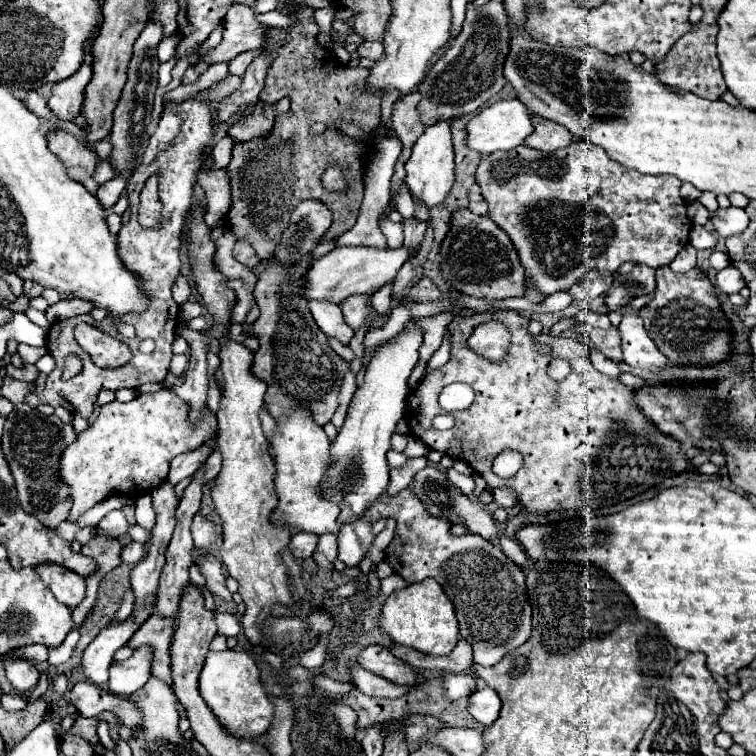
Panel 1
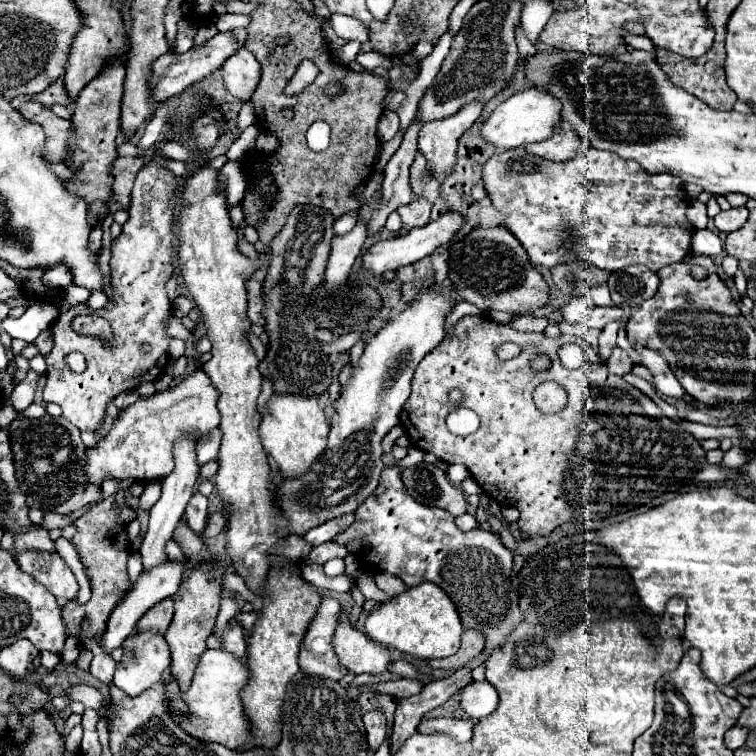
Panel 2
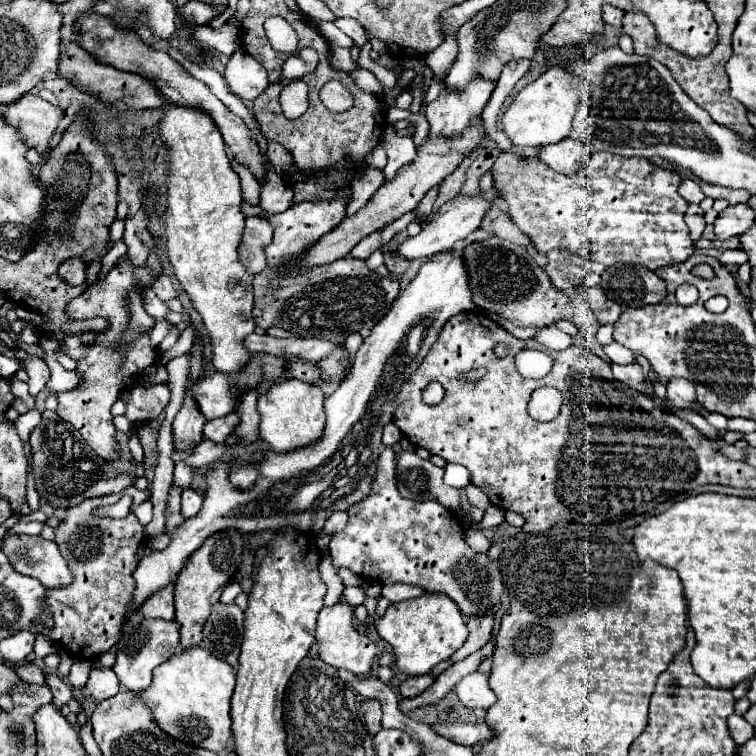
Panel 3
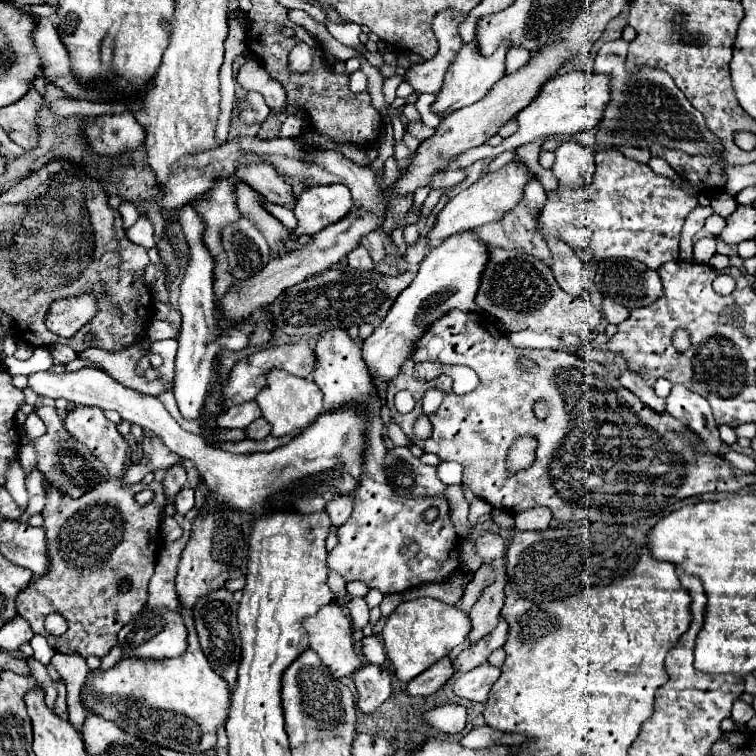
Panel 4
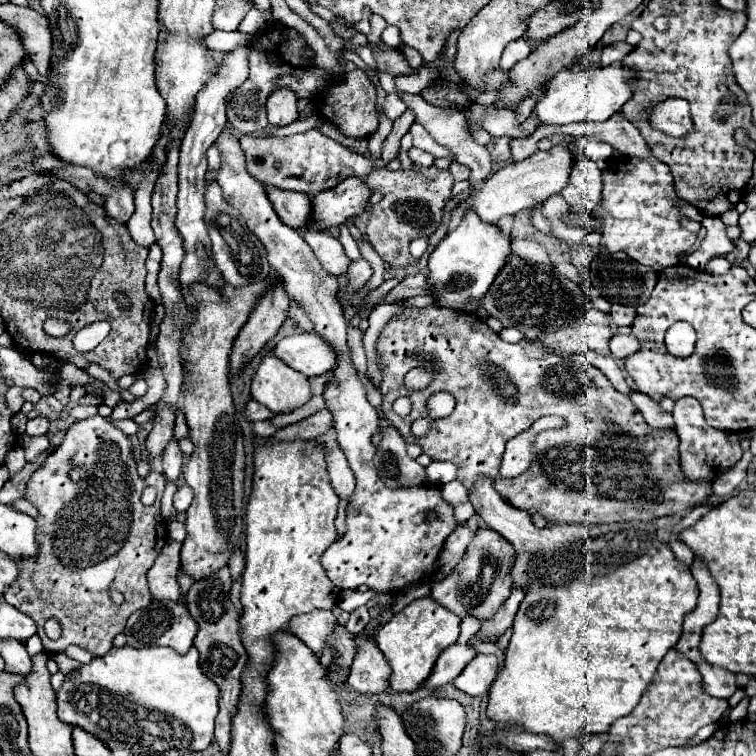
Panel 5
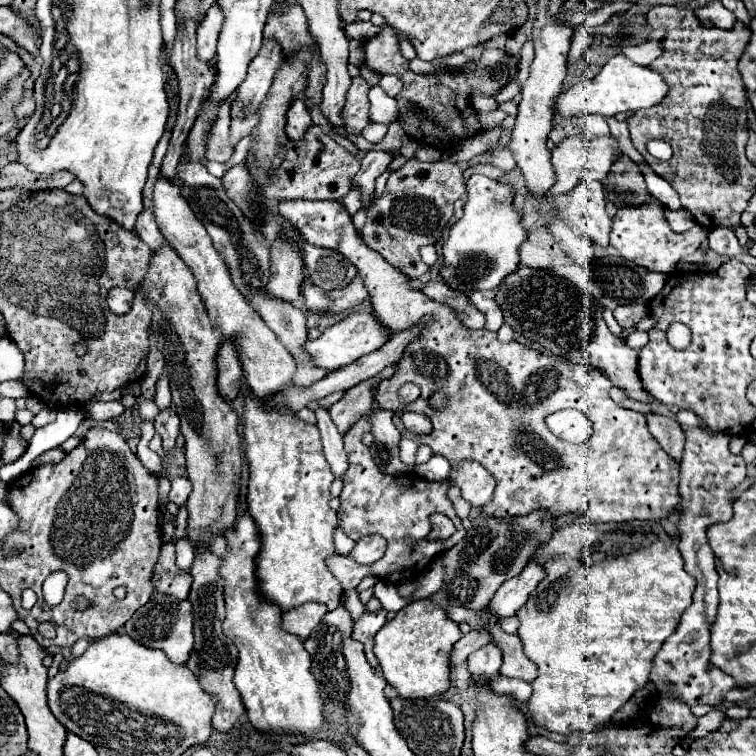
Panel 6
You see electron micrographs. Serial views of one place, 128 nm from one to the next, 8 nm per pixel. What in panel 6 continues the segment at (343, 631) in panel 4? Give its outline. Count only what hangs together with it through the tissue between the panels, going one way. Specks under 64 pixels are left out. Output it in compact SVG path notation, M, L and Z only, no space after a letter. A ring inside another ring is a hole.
M308 602L308 604L302 604L300 608L284 610L282 628L304 640L304 636L310 636L310 632L320 624L320 620L326 612L328 612L328 608L324 608L324 604L316 604L316 602Z

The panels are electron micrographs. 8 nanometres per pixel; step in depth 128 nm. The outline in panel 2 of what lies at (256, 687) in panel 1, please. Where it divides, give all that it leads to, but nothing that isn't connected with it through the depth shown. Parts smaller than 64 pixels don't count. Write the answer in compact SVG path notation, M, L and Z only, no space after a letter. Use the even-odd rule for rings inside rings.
M206 650L204 656L200 656L198 666L194 670L192 684L186 692L178 694L178 684L170 678L168 684L164 682L164 696L168 704L168 714L182 726L184 732L188 732L192 738L206 742L206 744L222 744L230 750L238 750L244 744L248 744L250 736L250 724L244 720L244 708L240 702L240 690L248 682L248 668L234 658L232 654L224 650ZM182 698L182 702L188 706L188 712L178 712L172 702Z

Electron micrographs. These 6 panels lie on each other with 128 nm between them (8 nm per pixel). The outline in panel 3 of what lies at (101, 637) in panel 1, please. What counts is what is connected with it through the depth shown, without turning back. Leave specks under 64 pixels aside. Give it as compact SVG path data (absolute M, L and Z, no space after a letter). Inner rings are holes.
M448 250L424 262L416 278L398 294L390 312L372 328L372 334L364 338L346 380L342 380L338 390L324 400L324 436L320 436L320 440L308 448L296 448L296 452L268 452L262 460L254 460L258 480L248 492L232 488L228 480L228 468L232 468L232 460L210 464L204 474L206 494L202 510L194 518L184 520L184 524L172 532L166 550L152 552L140 560L134 572L136 606L140 606L150 594L158 592L166 584L172 584L178 572L184 568L188 556L218 530L236 528L240 532L252 534L292 526L298 532L316 534L332 512L350 508L368 496L376 474L378 456L384 450L380 440L382 428L392 420L396 392L400 392L410 372L422 364L430 346L438 340L440 328L452 316L474 308L476 306L472 304L468 288L468 270L464 268L462 256L456 256L452 250ZM314 482L316 498L310 506L300 506L294 496L302 486Z

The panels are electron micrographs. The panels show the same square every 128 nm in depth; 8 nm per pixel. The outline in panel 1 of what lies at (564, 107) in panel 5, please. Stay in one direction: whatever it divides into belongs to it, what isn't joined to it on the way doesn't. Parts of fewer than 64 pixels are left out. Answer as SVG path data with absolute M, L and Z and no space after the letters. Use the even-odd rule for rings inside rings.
M518 98L498 100L468 122L468 146L484 156L496 150L512 150L532 134L532 128L532 112L524 102L520 102Z

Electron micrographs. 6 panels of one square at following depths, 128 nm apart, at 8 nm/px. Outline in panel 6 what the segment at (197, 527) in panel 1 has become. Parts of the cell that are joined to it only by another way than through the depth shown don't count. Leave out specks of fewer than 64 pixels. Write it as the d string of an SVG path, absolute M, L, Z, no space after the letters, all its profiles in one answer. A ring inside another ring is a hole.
M176 476L170 480L172 482L172 488L170 488L170 502L178 504L178 506L184 506L190 492L192 492L192 484L188 478L184 476Z

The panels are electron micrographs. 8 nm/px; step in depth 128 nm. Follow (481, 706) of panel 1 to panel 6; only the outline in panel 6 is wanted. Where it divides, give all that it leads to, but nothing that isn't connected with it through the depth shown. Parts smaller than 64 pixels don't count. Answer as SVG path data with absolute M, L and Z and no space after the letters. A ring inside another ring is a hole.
M490 642L484 648L472 652L472 656L468 656L468 666L470 666L472 678L496 676L502 666L502 650L494 642Z

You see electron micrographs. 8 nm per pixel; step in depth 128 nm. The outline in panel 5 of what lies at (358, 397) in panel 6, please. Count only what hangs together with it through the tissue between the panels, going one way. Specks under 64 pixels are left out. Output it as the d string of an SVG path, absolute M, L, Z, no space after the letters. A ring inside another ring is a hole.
M324 408L324 410L316 412L314 416L310 416L306 420L300 420L296 424L290 424L286 428L280 428L274 434L274 440L294 440L294 438L318 440L318 438L326 436L332 428L334 428L334 420L332 420L330 412Z

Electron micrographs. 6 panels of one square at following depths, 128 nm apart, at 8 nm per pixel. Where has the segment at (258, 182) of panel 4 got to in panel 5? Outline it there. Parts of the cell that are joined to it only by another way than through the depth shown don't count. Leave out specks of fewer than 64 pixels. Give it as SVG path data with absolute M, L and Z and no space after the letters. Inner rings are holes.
M266 186L266 194L284 224L288 224L290 228L310 228L308 224L308 216L312 216L310 196L300 192L278 190L274 186Z

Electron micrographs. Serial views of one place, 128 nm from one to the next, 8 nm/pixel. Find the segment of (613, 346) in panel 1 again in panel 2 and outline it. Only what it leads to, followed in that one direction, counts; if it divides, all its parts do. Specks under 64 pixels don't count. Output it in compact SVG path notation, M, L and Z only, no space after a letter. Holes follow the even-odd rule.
M616 346L616 348L614 348L614 356L608 358L606 366L608 366L608 372L610 372L610 374L624 376L624 374L628 374L628 372L632 370L634 362L630 360L630 356L628 356L624 350L620 350L620 348Z

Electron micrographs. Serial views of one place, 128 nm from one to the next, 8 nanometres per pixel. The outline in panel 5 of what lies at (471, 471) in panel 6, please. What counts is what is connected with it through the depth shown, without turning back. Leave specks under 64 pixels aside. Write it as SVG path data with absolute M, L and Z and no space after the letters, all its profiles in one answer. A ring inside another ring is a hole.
M486 476L476 480L468 496L488 528L502 534L516 548L512 578L514 586L526 590L526 598L512 624L514 634L506 650L506 666L490 688L488 718L520 724L526 732L548 734L556 744L562 744L566 738L578 738L584 744L588 734L608 732L614 720L636 708L660 660L678 642L684 616L696 606L698 598L690 568L674 556L670 546L656 538L652 522L616 522L602 526L554 524L536 528L530 514L506 504Z

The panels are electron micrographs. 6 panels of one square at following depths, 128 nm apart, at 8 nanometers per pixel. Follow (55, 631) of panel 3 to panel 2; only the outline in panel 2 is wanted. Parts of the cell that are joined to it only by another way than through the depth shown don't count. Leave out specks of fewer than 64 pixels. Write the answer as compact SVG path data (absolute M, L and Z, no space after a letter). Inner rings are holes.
M112 496L112 498L92 504L92 508L74 522L76 534L70 542L78 548L80 560L84 564L84 572L92 586L92 598L86 604L78 604L78 600L68 600L62 606L62 620L64 620L66 636L76 636L80 642L84 638L100 640L112 608L116 608L122 596L130 590L130 580L126 572L126 560L130 556L130 540L128 536L122 536L122 528L126 528L132 520L136 520L136 516L138 514L132 506L128 506L126 502L116 504L116 496ZM114 528L116 528L116 542L114 542ZM82 620L88 620L90 624L86 634L82 630Z

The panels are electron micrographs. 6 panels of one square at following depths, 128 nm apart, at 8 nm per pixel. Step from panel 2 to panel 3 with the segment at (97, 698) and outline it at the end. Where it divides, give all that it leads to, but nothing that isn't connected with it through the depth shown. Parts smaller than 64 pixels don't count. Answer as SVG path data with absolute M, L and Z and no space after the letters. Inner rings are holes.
M48 674L46 676L46 686L52 692L52 706L58 708L58 710L70 700L70 696L74 696L74 690L68 686L68 682L58 678L56 674Z

